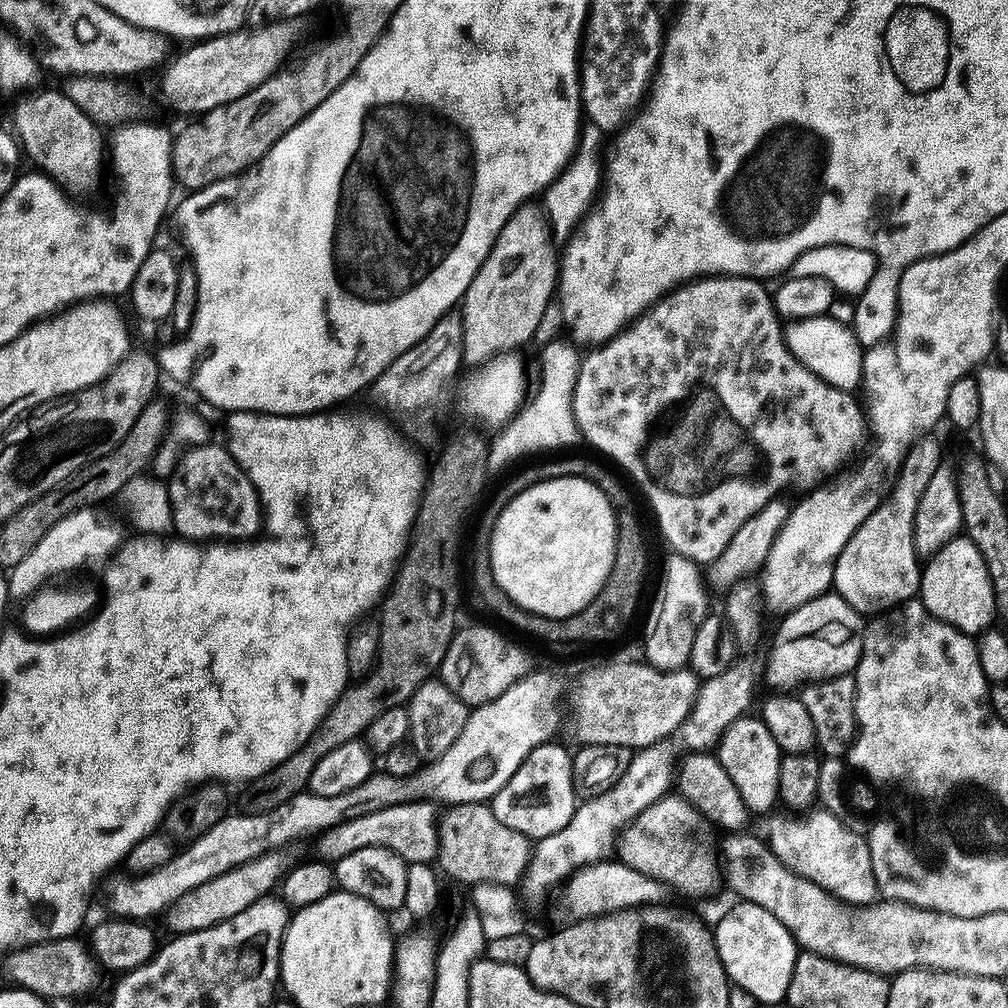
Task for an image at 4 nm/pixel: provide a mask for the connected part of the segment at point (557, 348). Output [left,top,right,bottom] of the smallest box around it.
[486,342,581,472]

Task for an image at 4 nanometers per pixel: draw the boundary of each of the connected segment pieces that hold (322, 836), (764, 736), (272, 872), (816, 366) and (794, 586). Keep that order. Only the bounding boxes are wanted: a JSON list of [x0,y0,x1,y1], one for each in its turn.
[[315,802,438,864],[718,714,782,813],[164,852,283,935],[783,315,864,390],[758,476,882,614]]

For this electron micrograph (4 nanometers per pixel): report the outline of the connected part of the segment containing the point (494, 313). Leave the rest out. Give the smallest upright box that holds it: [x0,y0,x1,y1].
[462,202,558,362]

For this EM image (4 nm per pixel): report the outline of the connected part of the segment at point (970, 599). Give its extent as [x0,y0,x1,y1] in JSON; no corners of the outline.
[918,538,997,634]

